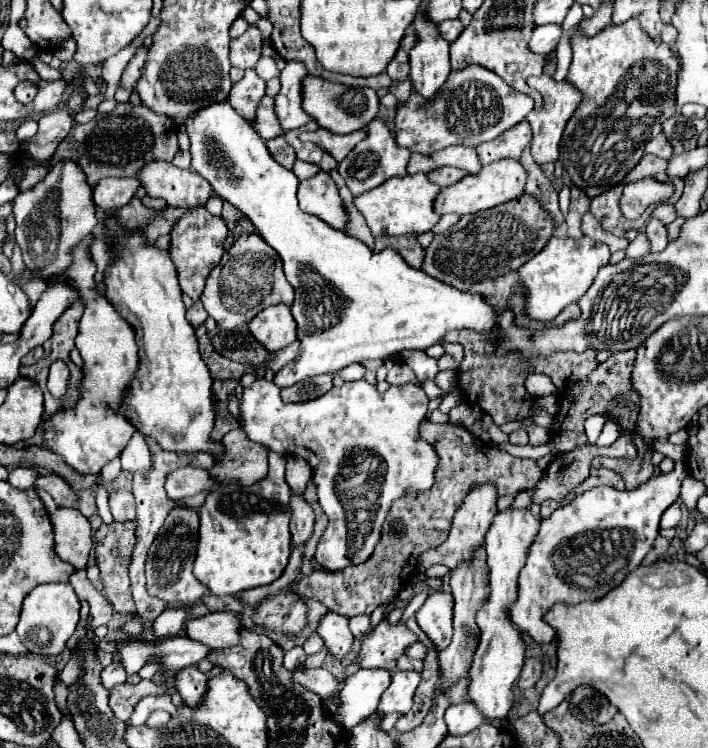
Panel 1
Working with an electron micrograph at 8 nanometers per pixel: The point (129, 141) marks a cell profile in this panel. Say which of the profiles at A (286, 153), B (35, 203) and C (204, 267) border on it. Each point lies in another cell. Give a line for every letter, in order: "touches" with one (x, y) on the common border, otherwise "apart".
A: apart
B: touches (54, 165)
C: apart

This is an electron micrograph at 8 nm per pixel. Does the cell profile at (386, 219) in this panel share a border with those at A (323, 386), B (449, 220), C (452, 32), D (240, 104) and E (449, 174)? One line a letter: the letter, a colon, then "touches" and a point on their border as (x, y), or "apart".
A: apart
B: touches (435, 224)
C: apart
D: apart
E: touches (432, 181)

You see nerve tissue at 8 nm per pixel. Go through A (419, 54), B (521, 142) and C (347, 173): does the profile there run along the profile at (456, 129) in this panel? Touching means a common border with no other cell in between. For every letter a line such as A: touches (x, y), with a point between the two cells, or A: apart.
A: touches (434, 95)
B: touches (500, 133)
C: touches (401, 145)

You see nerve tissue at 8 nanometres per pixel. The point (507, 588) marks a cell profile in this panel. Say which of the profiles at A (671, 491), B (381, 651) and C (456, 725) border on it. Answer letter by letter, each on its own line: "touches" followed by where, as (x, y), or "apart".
A: touches (517, 580)
B: apart
C: touches (478, 709)

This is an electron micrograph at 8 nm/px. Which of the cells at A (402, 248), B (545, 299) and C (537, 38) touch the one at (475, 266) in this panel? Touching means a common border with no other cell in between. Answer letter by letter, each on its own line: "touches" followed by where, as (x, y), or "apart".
A: touches (423, 259)
B: touches (536, 253)
C: apart

